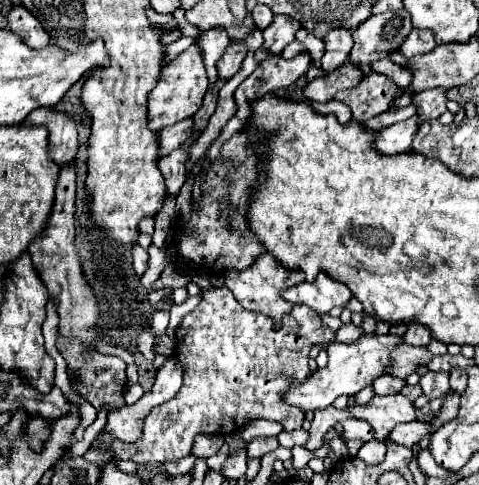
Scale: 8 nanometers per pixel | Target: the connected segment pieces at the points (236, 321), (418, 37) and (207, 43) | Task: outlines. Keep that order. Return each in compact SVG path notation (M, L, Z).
M211 287L201 295L199 305L175 327L175 355L183 367L183 385L175 399L151 409L145 417L141 441L127 445L105 435L101 439L103 445L95 441L93 447L113 451L117 459L149 465L187 457L197 433L229 435L253 419L279 421L285 431L299 429L305 413L287 405L281 393L289 389L293 381L309 377L307 357L311 347L333 341L335 331L325 327L321 317L305 305L295 305L291 313L275 321L267 315L245 311L227 287Z
M413 29L409 33L409 37L405 39L405 43L401 45L401 53L407 59L429 53L433 49L435 49L435 39L433 39L433 31L429 31L429 29Z
M217 27L213 29L213 35L201 35L201 49L205 51L203 53L203 63L205 63L205 69L207 69L207 77L209 77L209 88L213 86L218 80L217 69L215 69L215 63L219 61L219 57L223 55L225 47L231 43L229 35L225 33L225 29Z

